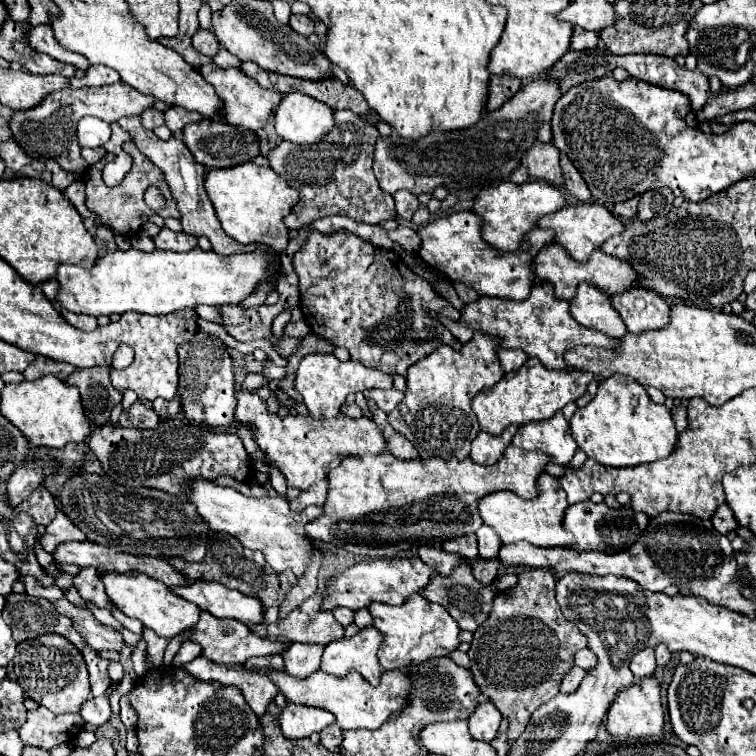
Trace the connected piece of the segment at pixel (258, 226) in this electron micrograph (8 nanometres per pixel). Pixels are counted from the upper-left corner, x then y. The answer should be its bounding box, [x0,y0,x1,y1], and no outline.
[204,162,298,252]

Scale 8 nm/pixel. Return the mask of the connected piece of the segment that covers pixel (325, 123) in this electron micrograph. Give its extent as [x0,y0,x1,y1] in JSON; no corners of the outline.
[274,92,332,144]

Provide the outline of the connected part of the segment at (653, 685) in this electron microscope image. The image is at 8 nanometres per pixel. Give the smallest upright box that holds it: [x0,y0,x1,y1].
[606,676,664,740]

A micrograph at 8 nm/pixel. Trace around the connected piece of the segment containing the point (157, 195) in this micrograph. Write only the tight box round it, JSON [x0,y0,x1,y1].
[144,186,164,208]

